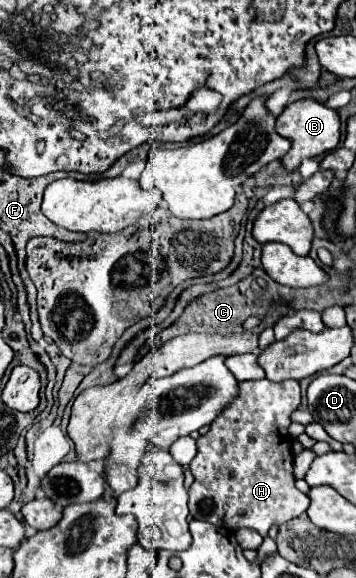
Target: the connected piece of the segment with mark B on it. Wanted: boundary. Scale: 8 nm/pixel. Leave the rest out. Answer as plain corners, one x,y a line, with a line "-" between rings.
303,99
297,103
291,103
283,109
283,113
277,117
277,133
285,139
291,141
291,149
289,153
281,159
281,167
287,173
293,173
299,169
303,159
311,159
311,157
319,157
325,155
327,151
333,151
339,143
339,115
337,111
321,105
315,99

